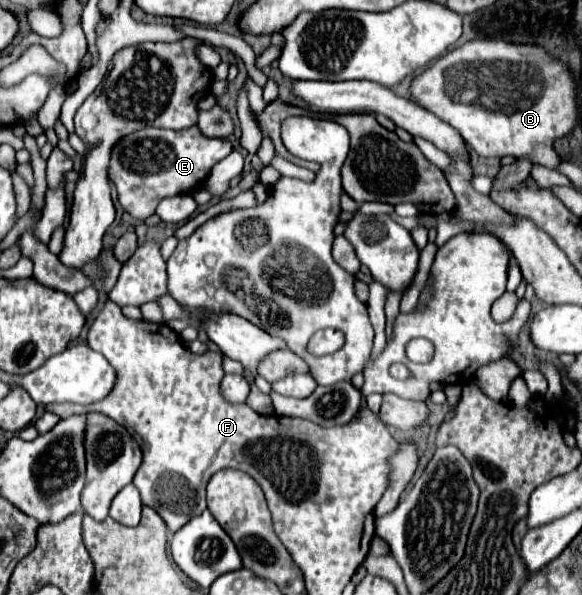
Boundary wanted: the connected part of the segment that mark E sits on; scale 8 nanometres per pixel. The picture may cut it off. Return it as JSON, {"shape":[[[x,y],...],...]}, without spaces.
{"shape":[[[145,127],[121,139],[111,153],[109,179],[115,183],[119,203],[135,219],[153,215],[157,205],[175,195],[195,193],[205,185],[211,167],[233,151],[229,139],[209,139],[197,127],[169,131]]]}

